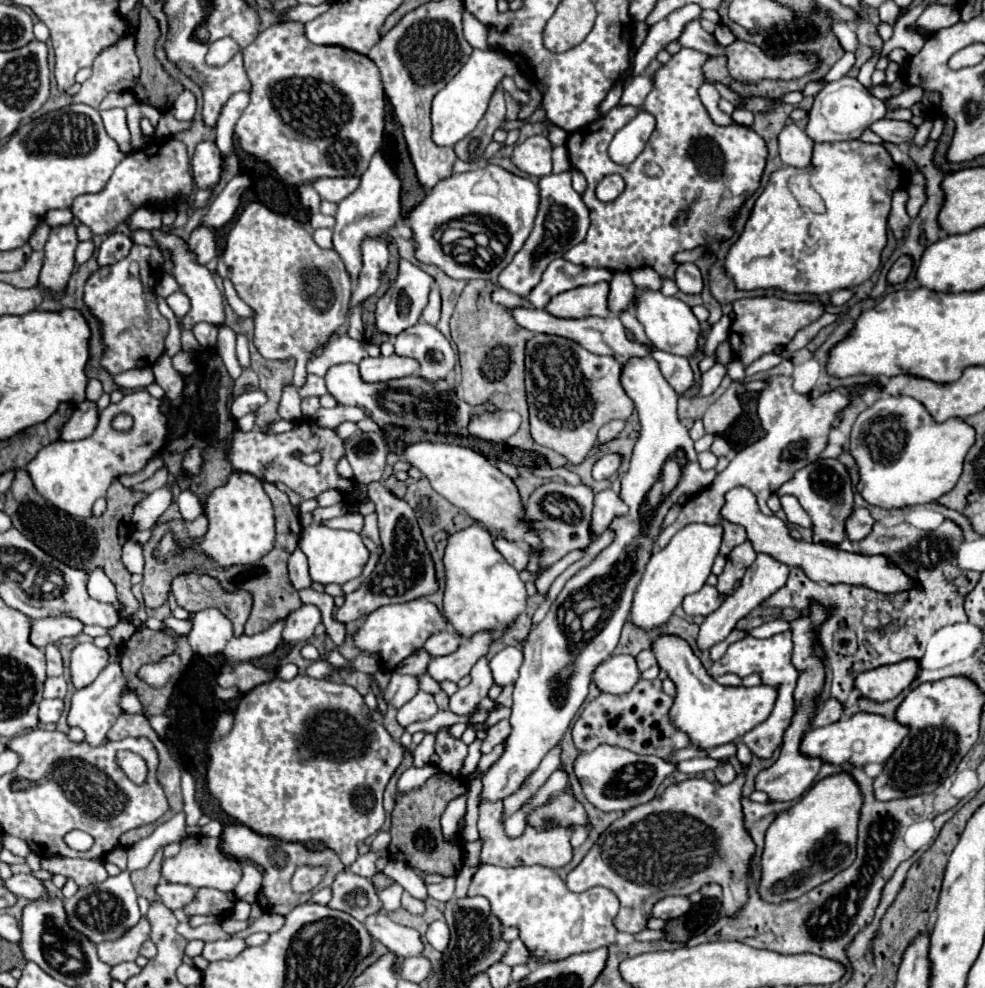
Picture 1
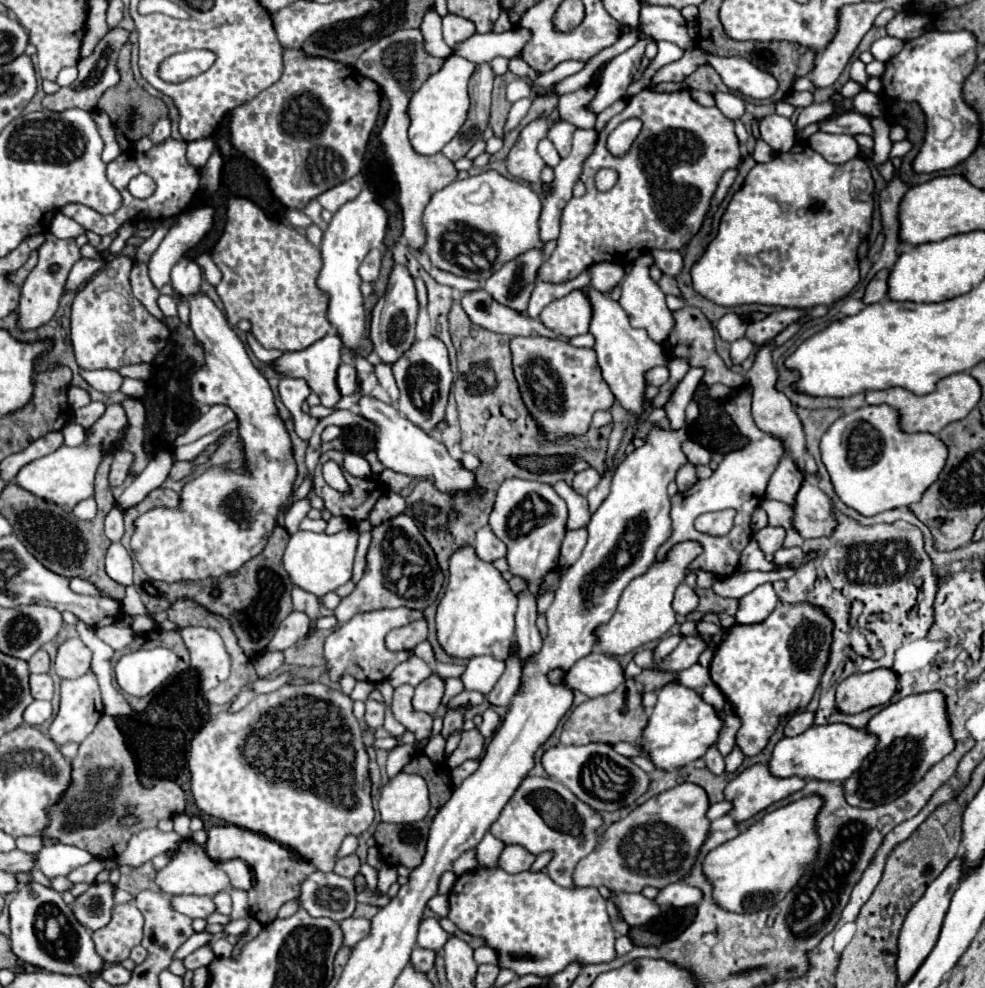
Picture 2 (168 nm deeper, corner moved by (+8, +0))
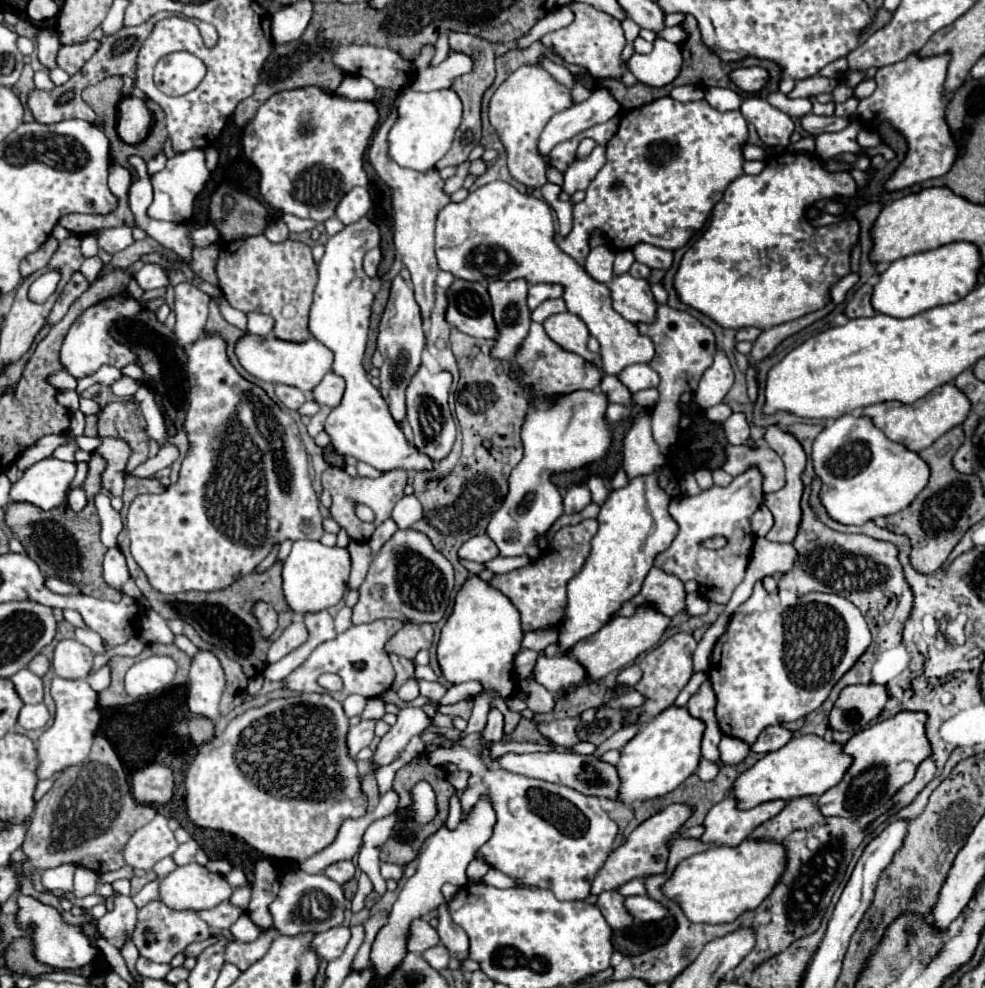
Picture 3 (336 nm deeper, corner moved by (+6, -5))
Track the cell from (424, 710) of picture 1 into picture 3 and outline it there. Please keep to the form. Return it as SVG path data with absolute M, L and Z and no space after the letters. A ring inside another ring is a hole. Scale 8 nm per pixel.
M410 679L408 683L404 683L400 689L398 689L398 697L402 699L402 701L412 701L412 699L416 699L420 693L418 693L418 681L416 679Z

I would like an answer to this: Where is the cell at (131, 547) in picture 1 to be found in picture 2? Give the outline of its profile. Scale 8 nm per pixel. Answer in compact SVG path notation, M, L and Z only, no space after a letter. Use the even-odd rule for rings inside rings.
M120 542L112 544L106 552L106 574L122 586L132 584L132 560Z

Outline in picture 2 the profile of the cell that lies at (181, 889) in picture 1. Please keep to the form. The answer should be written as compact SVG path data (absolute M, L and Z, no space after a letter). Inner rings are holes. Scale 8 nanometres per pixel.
M172 896L172 906L192 918L208 918L216 912L216 904L210 896Z

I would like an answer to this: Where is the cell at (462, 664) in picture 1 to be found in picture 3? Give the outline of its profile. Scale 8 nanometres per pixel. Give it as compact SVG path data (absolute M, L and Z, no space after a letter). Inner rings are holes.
M404 707L404 709L400 709L400 713L398 713L398 721L396 721L396 725L382 737L382 741L380 741L380 745L378 745L378 749L374 751L374 761L376 761L376 765L388 765L390 761L394 761L396 759L396 755L406 747L406 743L414 737L414 735L420 735L420 733L424 733L428 727L432 725L432 719L420 709L420 707Z

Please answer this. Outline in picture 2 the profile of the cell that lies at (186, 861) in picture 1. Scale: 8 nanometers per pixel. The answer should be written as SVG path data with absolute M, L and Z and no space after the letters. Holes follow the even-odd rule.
M184 840L180 848L176 850L174 858L156 874L156 884L162 892L180 896L180 894L198 894L198 896L214 896L218 892L224 892L230 888L230 878L216 866L214 860L210 860L204 852L204 848L196 842Z

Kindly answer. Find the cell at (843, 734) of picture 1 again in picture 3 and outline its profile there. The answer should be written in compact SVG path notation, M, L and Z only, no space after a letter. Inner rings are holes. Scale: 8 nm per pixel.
M794 735L778 751L766 753L758 763L744 771L734 783L734 797L740 809L750 809L772 799L792 799L796 795L822 795L842 781L852 757L844 753L842 743L826 741L818 735Z

